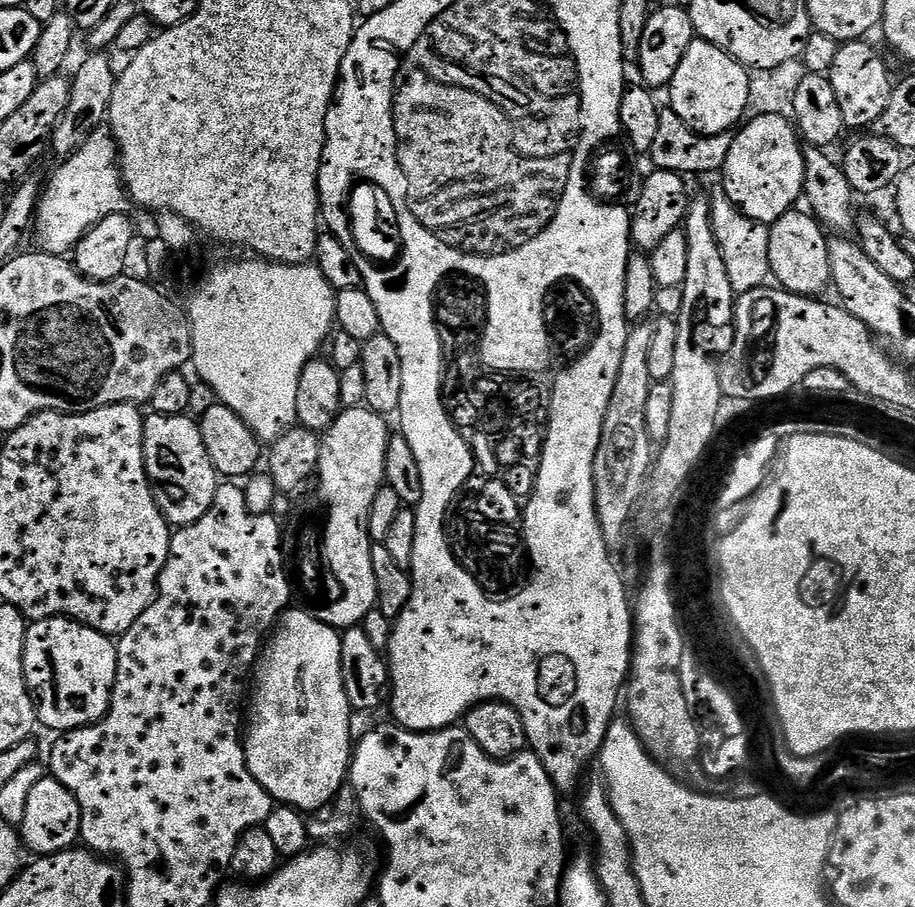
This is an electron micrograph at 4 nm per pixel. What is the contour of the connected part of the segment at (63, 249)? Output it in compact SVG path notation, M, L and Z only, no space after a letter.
M97 130L89 136L77 152L63 161L64 164L43 187L40 206L36 209L34 240L41 249L55 256L64 256L75 249L82 239L102 218L121 215L130 201L124 191L118 167L118 149L111 131Z

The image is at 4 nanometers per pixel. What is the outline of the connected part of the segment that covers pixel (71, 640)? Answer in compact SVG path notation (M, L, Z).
M51 616L45 620L37 620L29 623L26 642L24 643L24 677L28 683L28 692L32 695L32 700L36 704L36 719L41 725L53 728L56 734L72 732L76 728L88 728L91 724L97 724L108 712L108 707L112 701L112 687L116 681L116 644L113 637L103 636L98 630L87 628L79 620L70 620L66 616Z

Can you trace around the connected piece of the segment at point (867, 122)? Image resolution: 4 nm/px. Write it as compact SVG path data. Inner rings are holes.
M867 39L841 43L838 54L834 54L834 66L830 66L826 73L830 86L834 86L838 107L842 110L842 122L848 130L868 130L871 124L872 127L879 125L894 87L894 79L884 69L879 54L868 43Z

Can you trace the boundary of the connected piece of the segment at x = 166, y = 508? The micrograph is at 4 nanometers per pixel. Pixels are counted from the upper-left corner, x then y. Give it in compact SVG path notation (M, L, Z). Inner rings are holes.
M148 414L144 416L144 465L148 471L148 479L152 482L152 493L156 499L156 505L160 507L160 512L168 519L169 525L176 528L185 528L187 524L198 522L198 518L202 518L202 514L206 514L206 510L210 510L210 506L214 502L214 494L218 487L218 473L216 468L210 462L210 454L206 454L206 442L202 442L202 434L200 433L200 425L195 419L191 420L191 415L183 416L157 416Z

